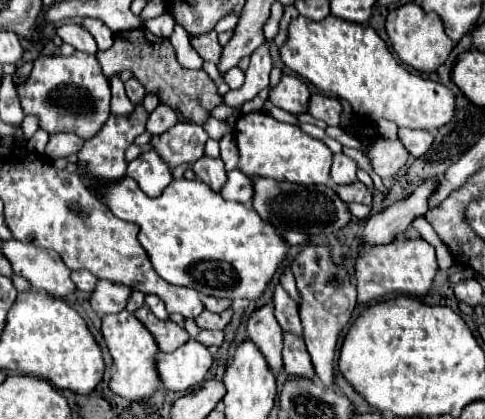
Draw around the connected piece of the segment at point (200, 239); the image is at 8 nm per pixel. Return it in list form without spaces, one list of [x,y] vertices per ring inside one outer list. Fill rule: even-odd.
[[[123,178],[123,180],[115,182],[115,184],[103,184],[103,186],[99,188],[99,192],[101,192],[101,202],[105,202],[115,216],[119,216],[119,218],[123,218],[123,220],[127,220],[127,222],[135,222],[135,224],[141,228],[141,232],[139,232],[139,242],[141,242],[143,248],[147,250],[147,254],[149,254],[149,258],[151,258],[151,264],[153,264],[153,268],[157,270],[157,274],[159,274],[161,278],[165,278],[165,280],[169,280],[171,284],[177,284],[177,286],[195,288],[197,292],[207,294],[207,296],[229,298],[229,300],[235,300],[235,298],[257,300],[257,298],[261,298],[263,292],[267,290],[271,278],[275,276],[277,268],[281,266],[281,262],[285,260],[285,256],[287,256],[287,252],[289,252],[289,244],[287,244],[285,238],[279,234],[279,230],[273,228],[269,222],[261,220],[259,214],[257,214],[253,208],[247,208],[245,204],[239,204],[239,202],[227,202],[227,200],[223,200],[223,196],[221,196],[219,192],[213,192],[207,184],[203,184],[203,182],[199,182],[199,180],[185,180],[185,178],[173,180],[173,182],[169,184],[169,188],[161,194],[161,198],[149,198],[145,192],[139,190],[139,186],[137,186],[131,178]]]

